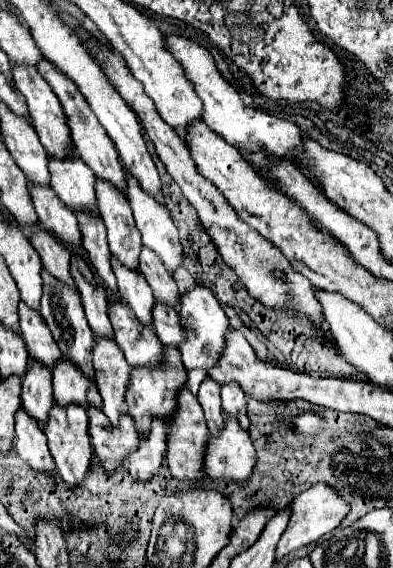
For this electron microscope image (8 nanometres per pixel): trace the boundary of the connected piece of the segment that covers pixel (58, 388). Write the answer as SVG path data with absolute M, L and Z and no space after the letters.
M66 357L54 363L52 389L54 389L54 399L60 405L70 405L70 403L80 403L84 407L88 407L88 403L94 403L96 407L102 405L94 379L86 377Z

